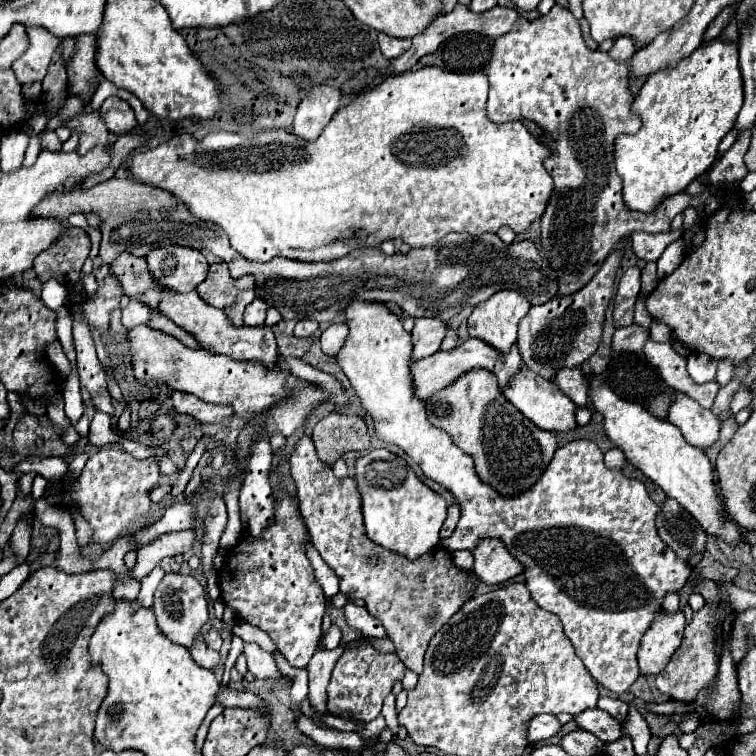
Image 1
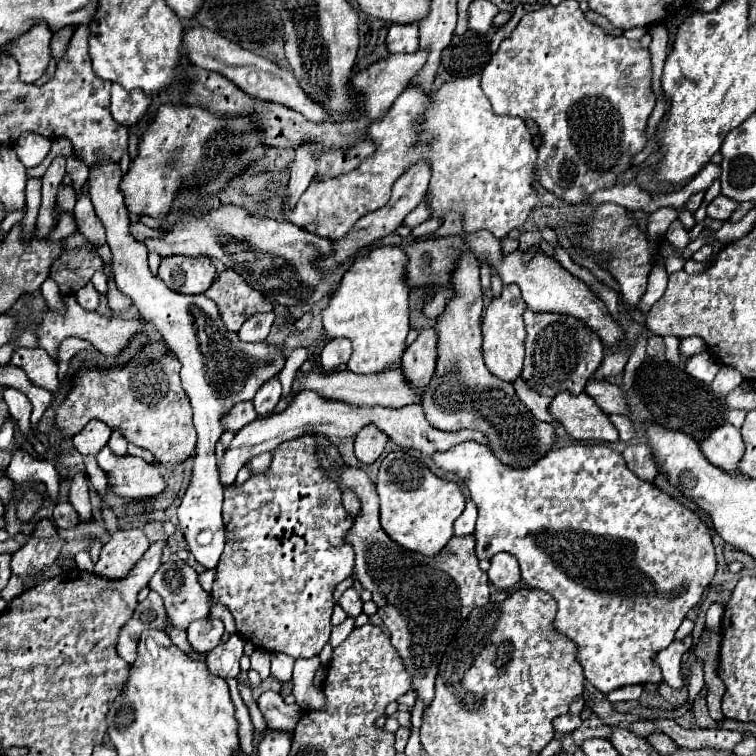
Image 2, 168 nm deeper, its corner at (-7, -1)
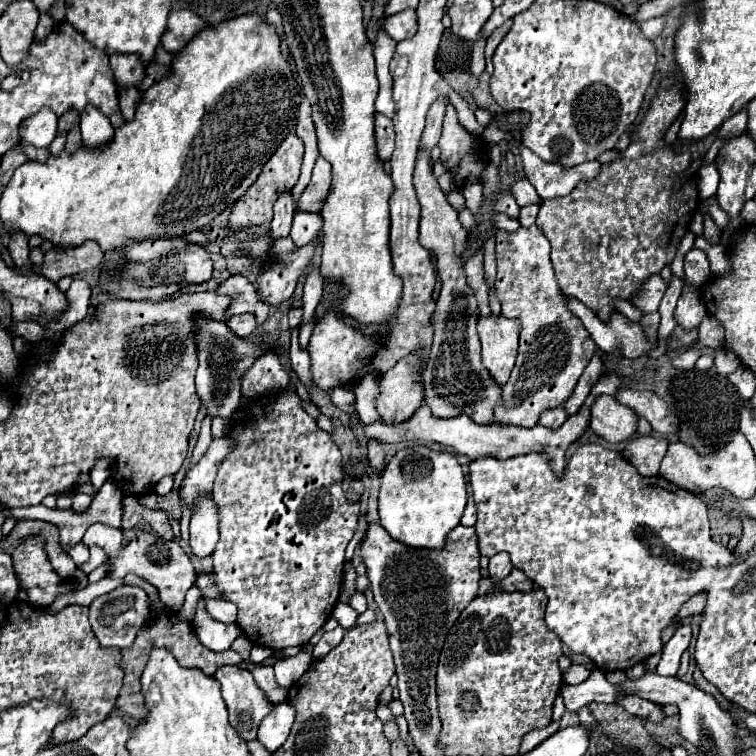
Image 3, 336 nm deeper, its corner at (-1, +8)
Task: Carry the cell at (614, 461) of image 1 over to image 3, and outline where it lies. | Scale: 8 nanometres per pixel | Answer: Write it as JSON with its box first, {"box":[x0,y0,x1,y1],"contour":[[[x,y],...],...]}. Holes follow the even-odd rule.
{"box":[623,436,667,476],"contour":[[[653,436],[633,438],[623,448],[623,458],[637,468],[643,476],[657,476],[661,460],[665,456],[667,442]]]}

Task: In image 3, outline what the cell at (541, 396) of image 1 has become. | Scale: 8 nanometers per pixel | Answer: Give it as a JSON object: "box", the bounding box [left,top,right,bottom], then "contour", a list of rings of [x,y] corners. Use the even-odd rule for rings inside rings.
{"box":[589,394,637,442],"contour":[[[601,394],[591,406],[591,418],[589,428],[605,438],[607,442],[623,442],[629,440],[637,426],[637,414],[619,404],[613,396]]]}

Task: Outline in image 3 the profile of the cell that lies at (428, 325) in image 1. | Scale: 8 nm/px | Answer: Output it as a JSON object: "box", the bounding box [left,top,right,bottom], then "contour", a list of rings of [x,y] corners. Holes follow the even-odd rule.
{"box":[377,350,423,424],"contour":[[[415,350],[383,374],[377,412],[385,422],[399,424],[423,404],[421,364],[421,352]]]}

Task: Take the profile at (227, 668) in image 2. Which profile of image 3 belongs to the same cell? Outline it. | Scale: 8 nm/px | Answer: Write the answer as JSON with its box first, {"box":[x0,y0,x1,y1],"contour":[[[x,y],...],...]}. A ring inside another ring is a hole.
{"box":[215,666,273,738],"contour":[[[219,666],[215,678],[223,686],[223,700],[229,708],[229,722],[241,738],[257,738],[261,720],[273,710],[273,702],[257,686],[253,674],[239,666]]]}

